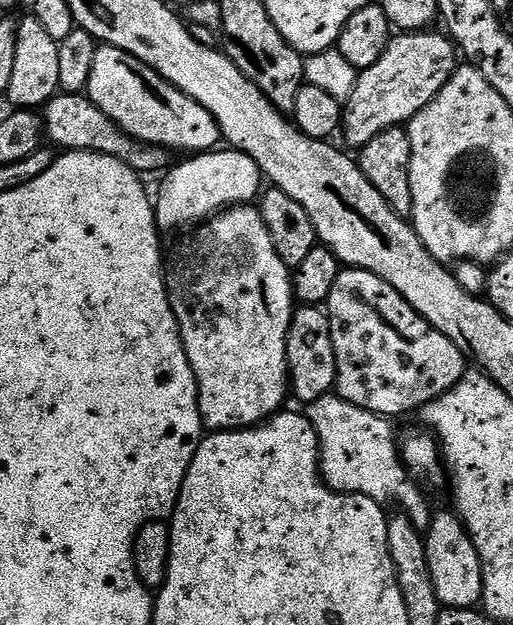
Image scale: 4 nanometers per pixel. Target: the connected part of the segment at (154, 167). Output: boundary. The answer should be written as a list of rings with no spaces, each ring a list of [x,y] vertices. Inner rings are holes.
[[[59,92],[50,98],[42,109],[42,133],[47,140],[49,137],[53,141],[51,144],[57,150],[110,155],[141,175],[156,172],[159,174],[170,165],[169,150],[128,136],[126,131],[122,131],[122,127],[118,127],[118,123],[110,119],[110,115],[103,113],[84,93]]]

